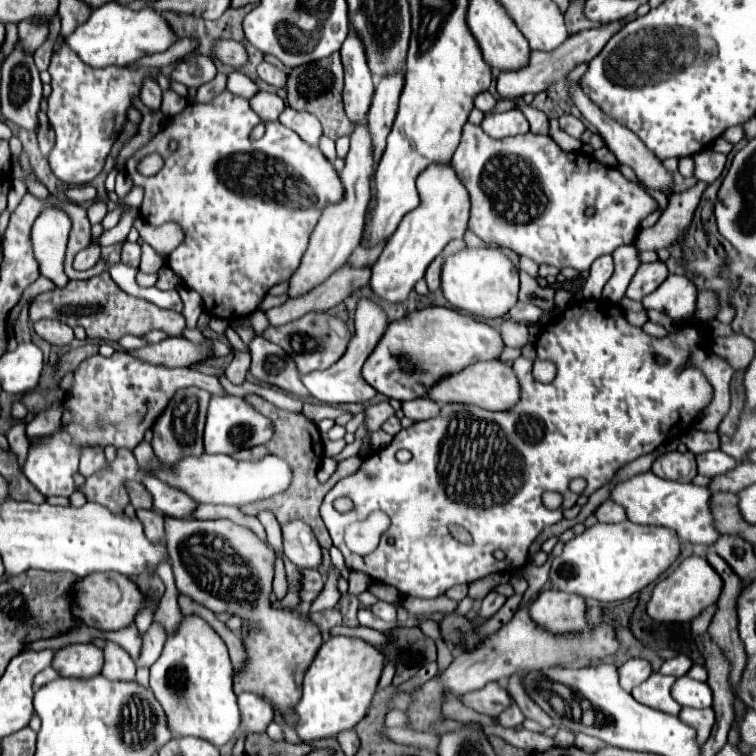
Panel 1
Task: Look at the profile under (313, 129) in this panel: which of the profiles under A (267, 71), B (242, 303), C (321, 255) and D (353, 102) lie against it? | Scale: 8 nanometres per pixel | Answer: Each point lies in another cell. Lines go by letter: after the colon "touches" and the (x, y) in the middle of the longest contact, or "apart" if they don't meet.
A: apart
B: touches (297, 134)
C: apart
D: apart

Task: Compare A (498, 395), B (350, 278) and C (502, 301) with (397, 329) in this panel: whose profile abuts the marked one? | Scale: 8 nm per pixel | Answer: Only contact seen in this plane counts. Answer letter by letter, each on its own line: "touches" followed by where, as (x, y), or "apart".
A: touches (459, 371)
B: apart
C: touches (469, 314)

